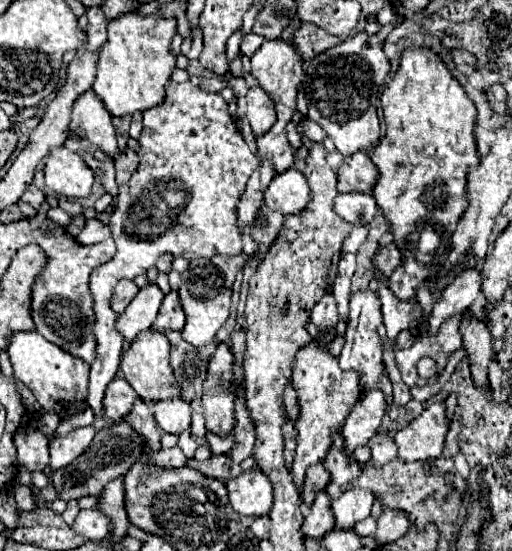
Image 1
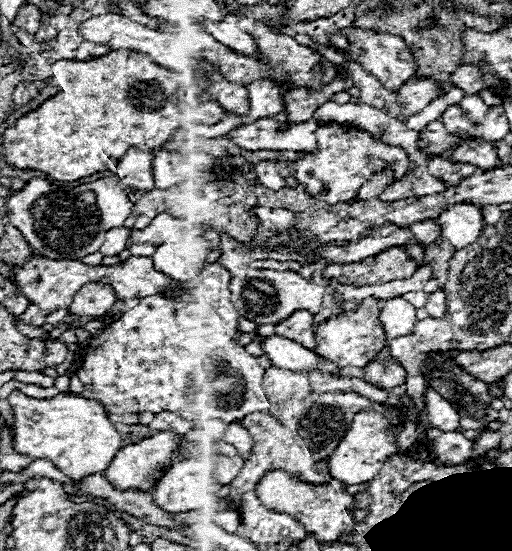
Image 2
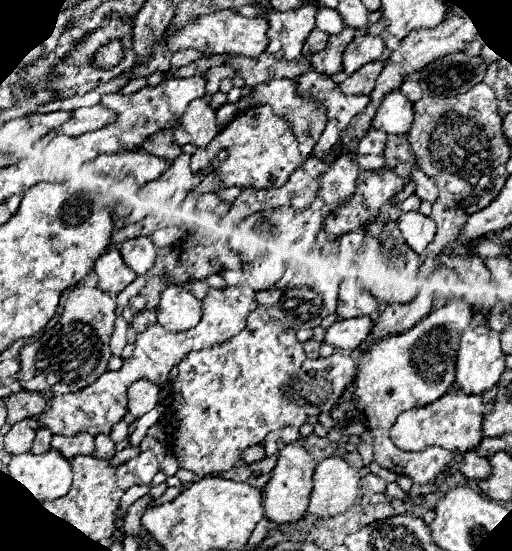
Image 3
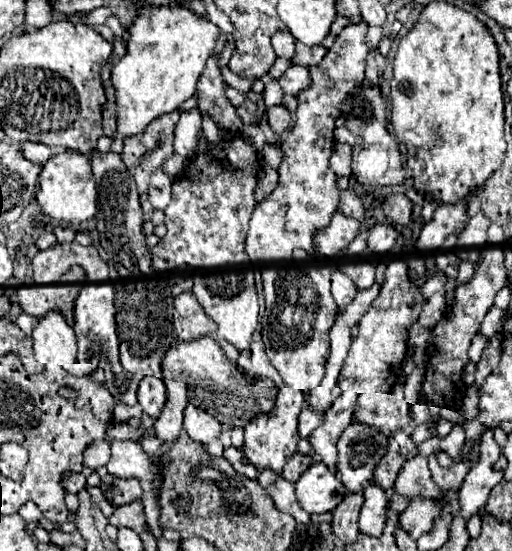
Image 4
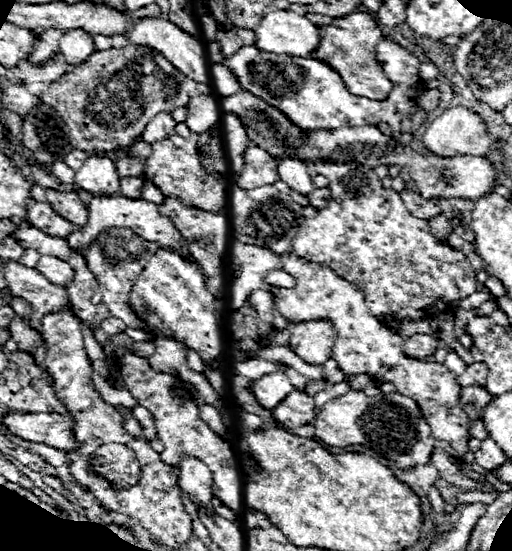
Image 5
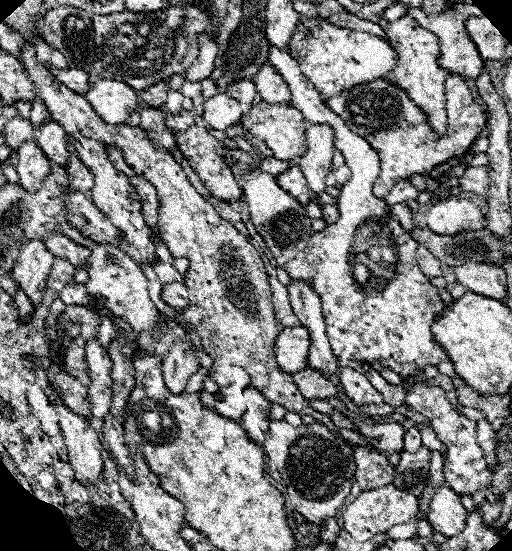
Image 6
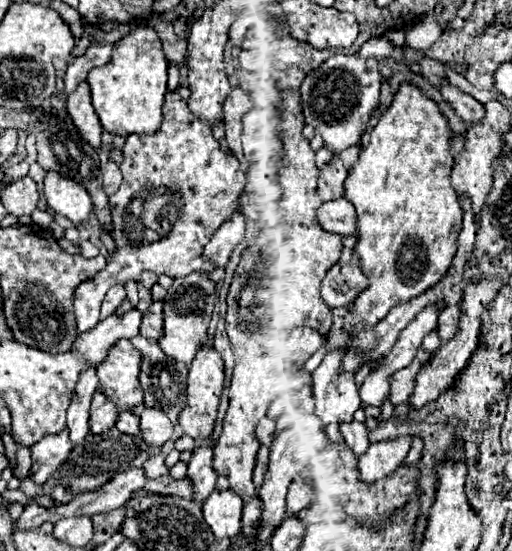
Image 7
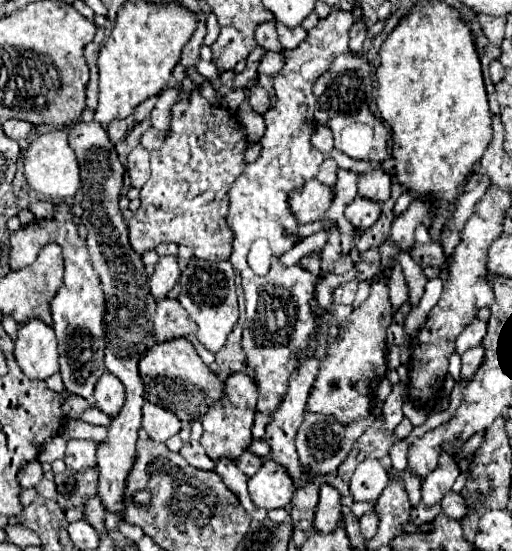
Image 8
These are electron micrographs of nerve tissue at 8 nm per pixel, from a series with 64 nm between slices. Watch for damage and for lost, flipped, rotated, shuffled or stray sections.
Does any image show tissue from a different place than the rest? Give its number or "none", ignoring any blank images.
none

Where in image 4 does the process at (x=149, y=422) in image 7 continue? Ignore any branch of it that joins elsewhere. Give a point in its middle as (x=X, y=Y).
(x=202, y=428)

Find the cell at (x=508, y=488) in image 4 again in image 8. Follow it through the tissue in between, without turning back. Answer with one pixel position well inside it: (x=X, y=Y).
(x=454, y=506)

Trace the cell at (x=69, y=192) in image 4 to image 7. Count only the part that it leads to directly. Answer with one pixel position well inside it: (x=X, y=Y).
(x=67, y=198)

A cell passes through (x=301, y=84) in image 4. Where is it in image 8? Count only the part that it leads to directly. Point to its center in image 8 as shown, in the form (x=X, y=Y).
(x=272, y=63)

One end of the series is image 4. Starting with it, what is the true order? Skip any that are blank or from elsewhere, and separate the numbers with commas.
4, 8, 5, 3, 2, 1, 6, 7

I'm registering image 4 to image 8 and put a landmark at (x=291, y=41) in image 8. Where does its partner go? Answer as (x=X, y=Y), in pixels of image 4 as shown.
(x=306, y=56)

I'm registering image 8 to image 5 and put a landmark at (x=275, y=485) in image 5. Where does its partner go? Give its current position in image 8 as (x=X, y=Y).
(x=447, y=166)

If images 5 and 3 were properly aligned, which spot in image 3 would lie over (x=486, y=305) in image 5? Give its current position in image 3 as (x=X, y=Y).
(x=162, y=473)

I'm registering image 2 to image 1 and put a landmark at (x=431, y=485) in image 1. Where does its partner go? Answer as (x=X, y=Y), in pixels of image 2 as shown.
(x=432, y=49)

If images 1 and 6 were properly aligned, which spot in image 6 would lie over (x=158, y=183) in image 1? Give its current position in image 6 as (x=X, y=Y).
(x=387, y=271)

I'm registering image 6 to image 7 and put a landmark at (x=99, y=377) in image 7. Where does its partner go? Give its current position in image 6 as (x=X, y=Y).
(x=298, y=109)

